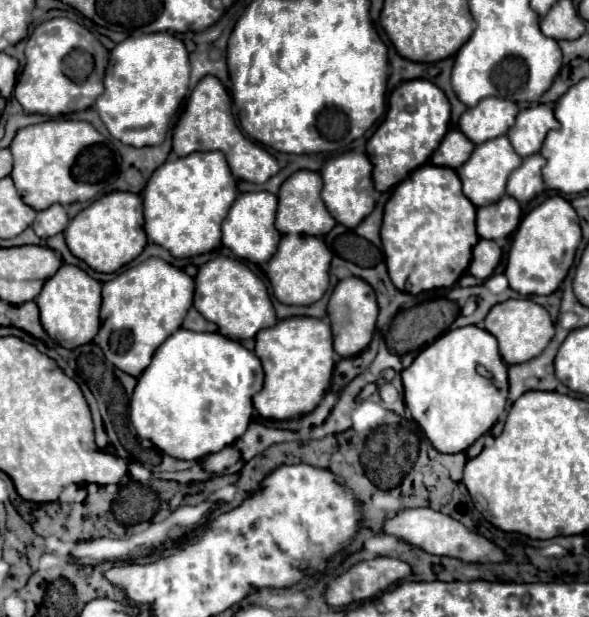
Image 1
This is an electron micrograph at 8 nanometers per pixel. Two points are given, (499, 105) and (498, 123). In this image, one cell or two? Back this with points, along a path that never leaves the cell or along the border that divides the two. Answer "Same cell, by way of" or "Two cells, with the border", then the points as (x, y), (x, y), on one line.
Same cell, by way of (498, 114)

